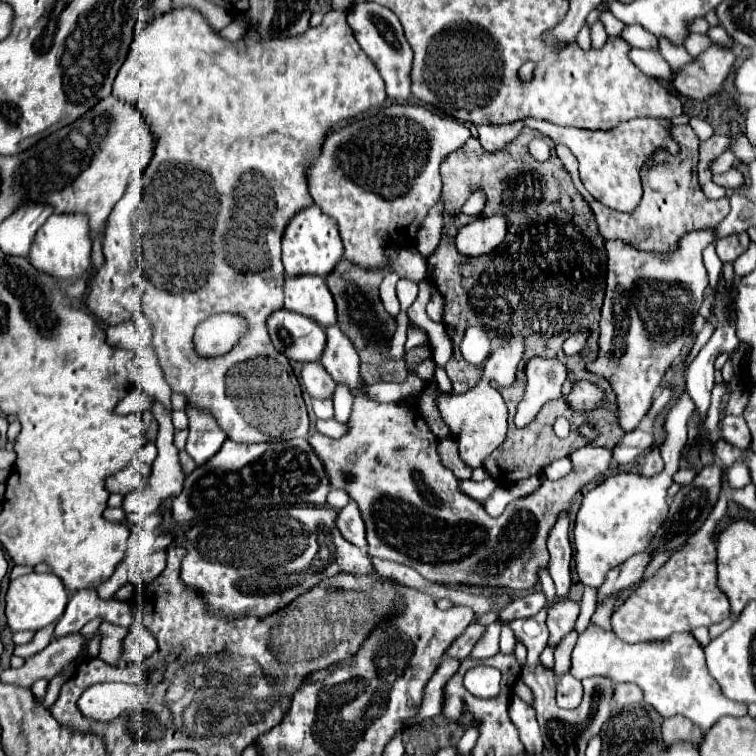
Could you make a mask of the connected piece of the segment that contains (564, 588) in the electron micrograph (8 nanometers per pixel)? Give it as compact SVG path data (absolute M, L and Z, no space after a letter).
M568 514L558 518L558 524L550 532L548 540L548 550L550 550L550 564L548 572L556 584L556 594L558 598L566 598L568 590L572 586L572 576L570 576L570 562L572 562L572 546L568 538Z

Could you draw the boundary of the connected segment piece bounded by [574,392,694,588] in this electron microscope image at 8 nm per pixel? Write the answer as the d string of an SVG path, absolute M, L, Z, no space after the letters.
M686 392L670 408L666 418L666 442L664 446L664 470L654 478L644 478L640 474L616 474L606 478L602 484L594 486L586 496L576 514L574 524L574 546L576 546L576 572L582 584L600 588L606 572L622 564L626 558L642 552L650 546L654 534L662 528L668 518L666 490L672 484L672 476L678 470L680 452L688 440L688 418L694 412L694 402Z

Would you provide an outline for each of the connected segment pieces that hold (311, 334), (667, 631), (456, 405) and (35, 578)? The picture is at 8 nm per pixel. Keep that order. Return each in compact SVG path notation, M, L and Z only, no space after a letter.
M290 310L274 312L274 316L270 316L270 320L268 320L268 332L270 332L272 344L274 344L274 348L278 348L278 352L282 352L286 358L302 362L302 364L318 362L326 348L324 328L320 324L314 324L314 320L310 320L308 316L298 316L296 312L290 312Z
M726 472L723 478L718 504L704 526L688 540L684 548L674 552L652 578L644 580L642 586L638 586L612 614L612 630L620 640L664 640L674 632L692 632L698 626L712 626L730 616L730 602L716 584L716 524L726 514L728 505Z
M486 378L480 380L478 386L472 390L458 394L458 396L440 396L438 398L438 410L444 418L444 422L452 428L452 438L460 446L460 456L468 460L474 468L482 466L484 458L490 456L506 438L506 424L508 424L508 408L504 404L504 398L496 388L490 386Z
M32 572L28 576L20 576L10 582L8 594L6 594L8 626L12 632L18 632L18 630L38 632L38 630L46 628L48 624L56 624L60 620L60 616L64 614L66 604L68 604L68 590L58 576L36 574L36 572Z

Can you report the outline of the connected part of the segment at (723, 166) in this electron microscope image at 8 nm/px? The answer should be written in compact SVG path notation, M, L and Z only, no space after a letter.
M726 148L726 152L722 152L722 156L718 156L718 160L714 162L714 174L720 174L720 172L726 172L728 168L734 166L738 158L734 156L734 152L730 148Z

